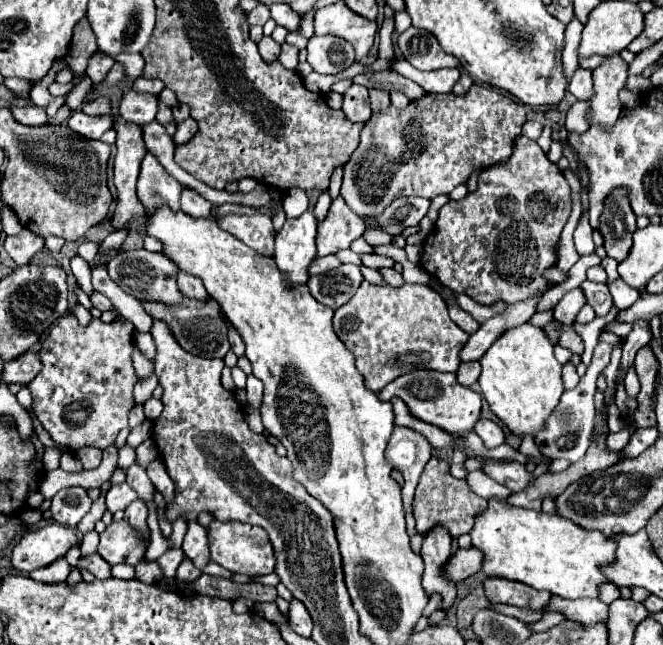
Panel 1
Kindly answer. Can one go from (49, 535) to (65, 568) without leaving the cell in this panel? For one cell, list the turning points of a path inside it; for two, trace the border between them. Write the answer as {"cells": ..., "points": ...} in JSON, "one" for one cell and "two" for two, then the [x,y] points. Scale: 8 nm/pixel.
{"cells":"two","points":[[29,574],[31,571],[40,569],[41,567],[48,567],[51,563],[56,562],[57,559],[60,559],[62,556],[65,556]]}

